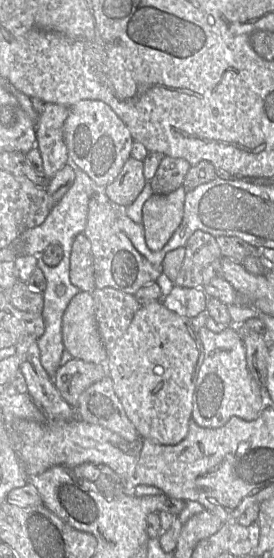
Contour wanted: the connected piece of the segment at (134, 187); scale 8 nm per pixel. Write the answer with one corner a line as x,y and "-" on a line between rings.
133,157
127,159
115,180
104,189
109,200
118,207
131,205
146,184
143,170
142,161

